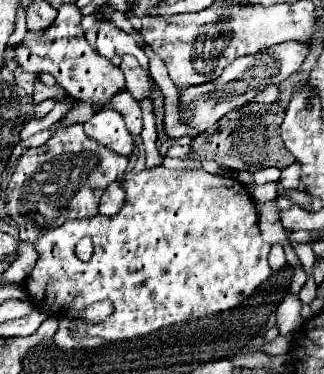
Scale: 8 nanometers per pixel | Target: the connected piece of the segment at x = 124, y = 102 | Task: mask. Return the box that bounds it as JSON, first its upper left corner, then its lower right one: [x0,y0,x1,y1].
[108,92,142,136]

